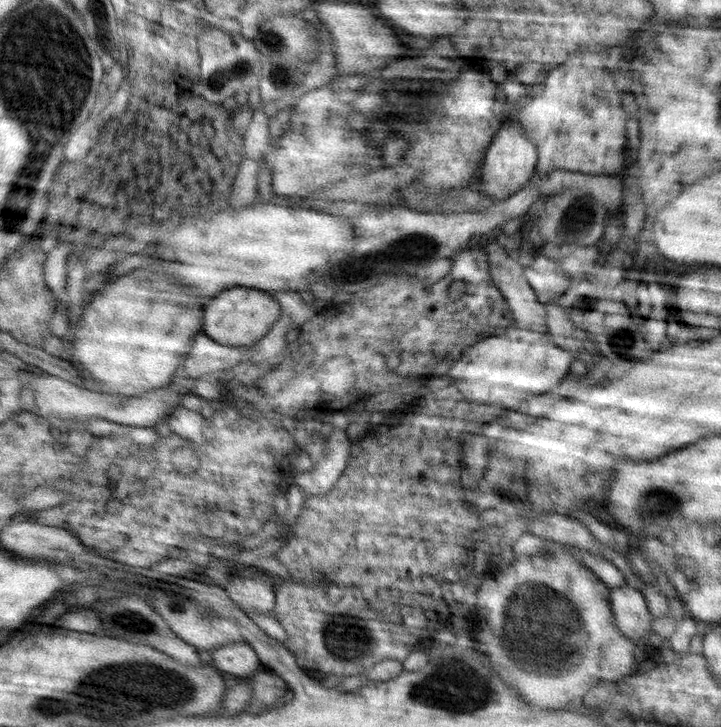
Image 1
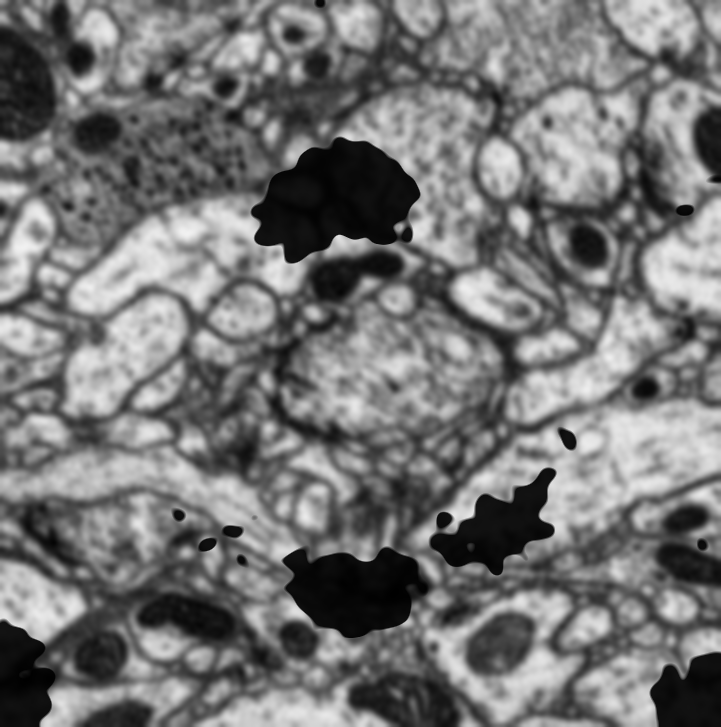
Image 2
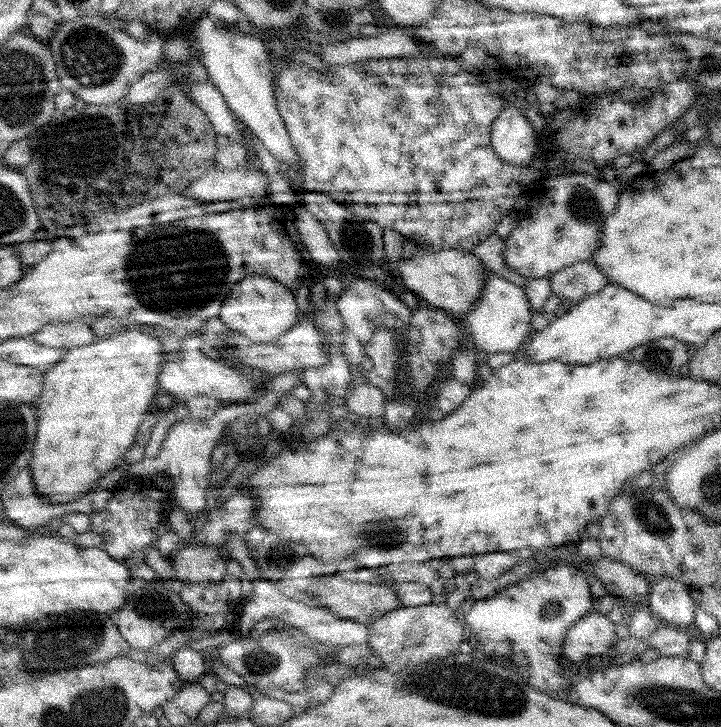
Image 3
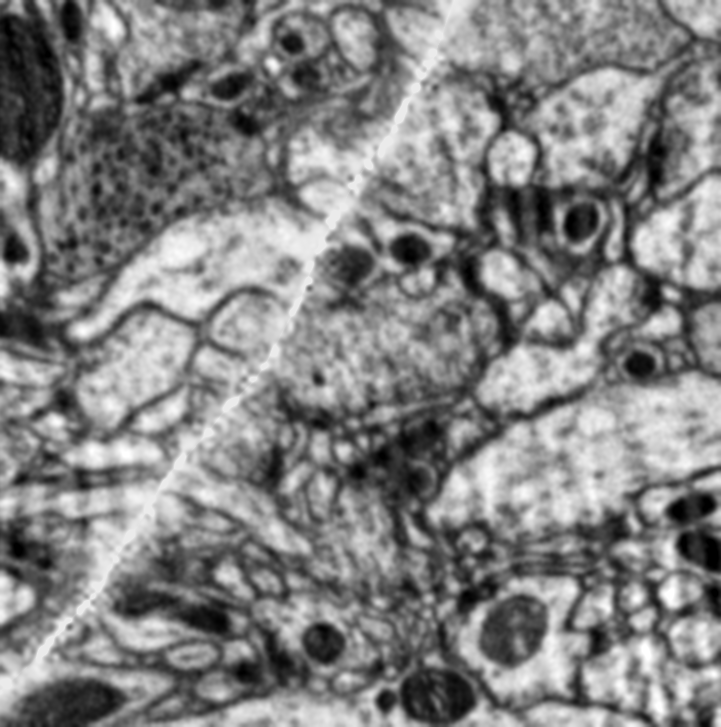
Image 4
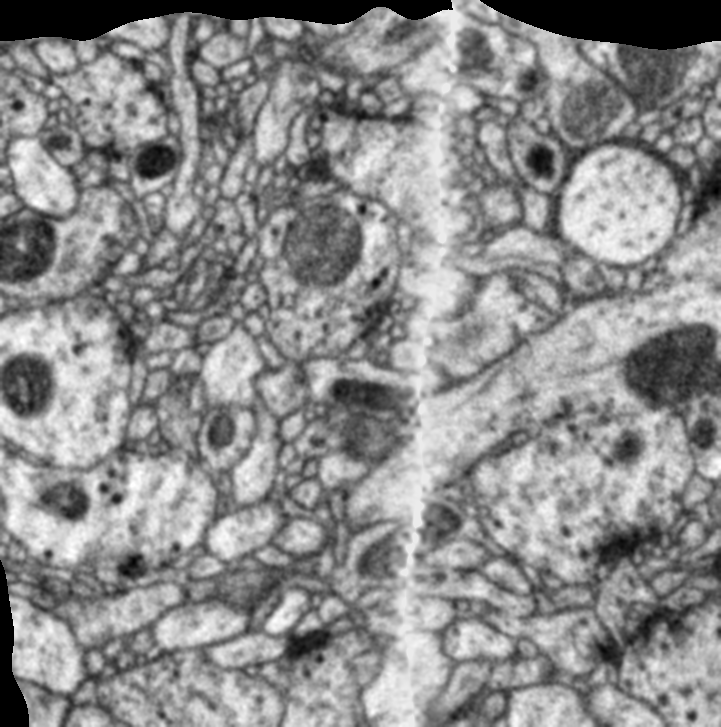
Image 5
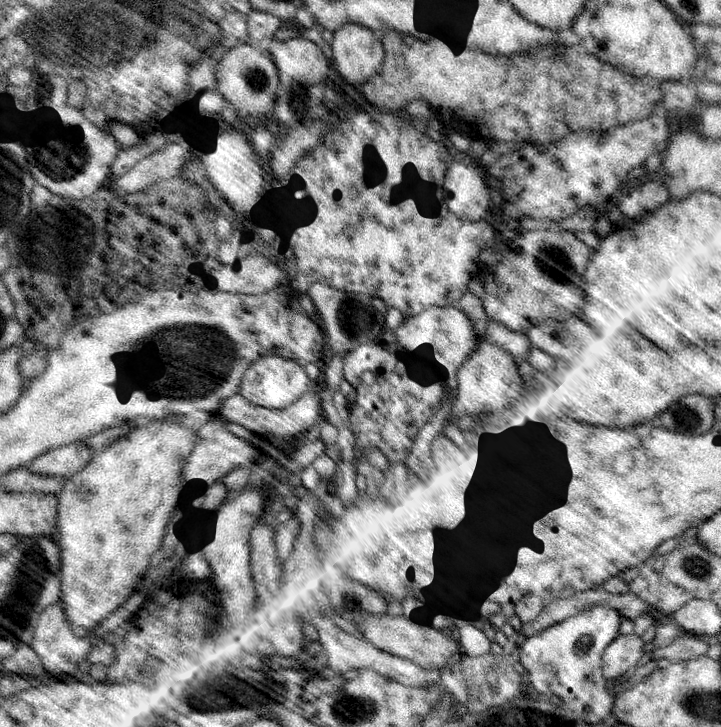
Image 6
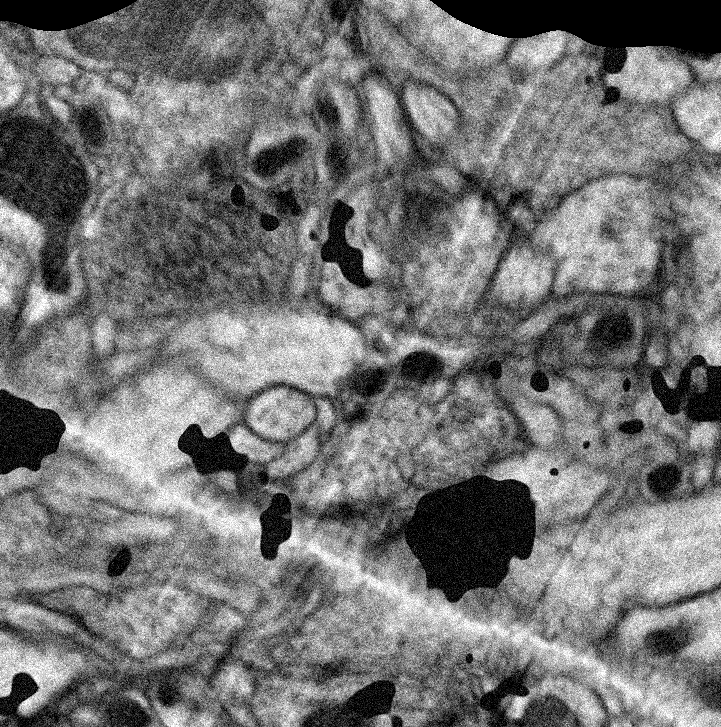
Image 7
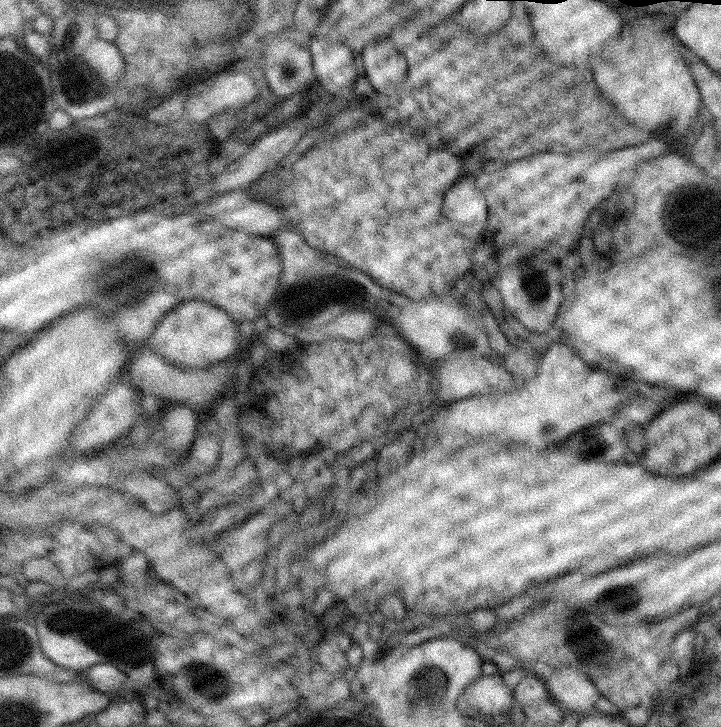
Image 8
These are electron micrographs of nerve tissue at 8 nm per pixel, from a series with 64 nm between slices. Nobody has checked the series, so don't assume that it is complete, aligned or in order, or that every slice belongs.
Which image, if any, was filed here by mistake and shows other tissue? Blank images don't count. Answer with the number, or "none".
5

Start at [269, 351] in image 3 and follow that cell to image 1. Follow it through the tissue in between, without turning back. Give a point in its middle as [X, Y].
[210, 357]

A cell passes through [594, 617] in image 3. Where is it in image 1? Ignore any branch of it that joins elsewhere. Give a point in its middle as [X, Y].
[634, 615]

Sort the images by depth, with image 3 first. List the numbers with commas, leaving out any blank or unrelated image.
3, 6, 8, 2, 4, 7, 1

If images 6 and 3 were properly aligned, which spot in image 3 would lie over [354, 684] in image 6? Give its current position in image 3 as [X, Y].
[266, 635]

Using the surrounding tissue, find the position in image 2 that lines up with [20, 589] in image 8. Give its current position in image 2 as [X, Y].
[104, 579]

